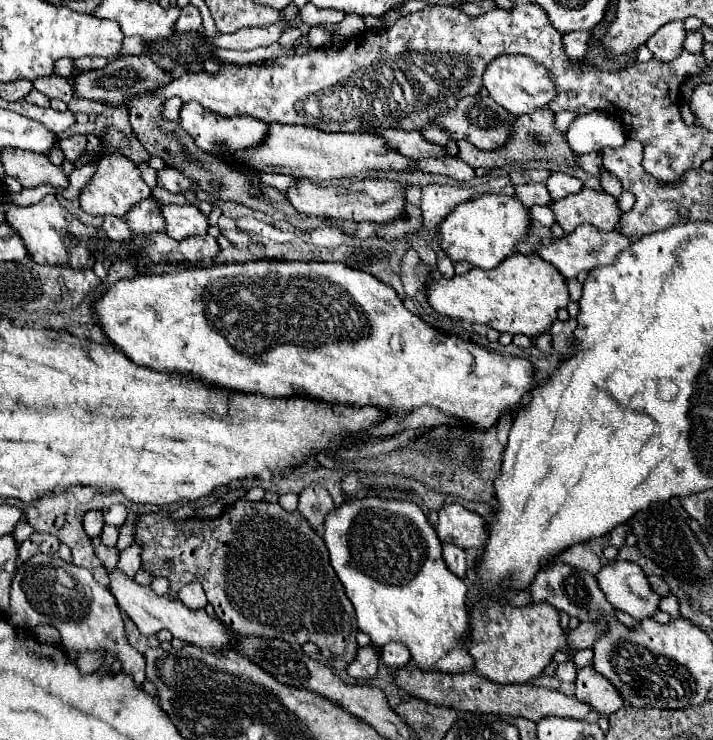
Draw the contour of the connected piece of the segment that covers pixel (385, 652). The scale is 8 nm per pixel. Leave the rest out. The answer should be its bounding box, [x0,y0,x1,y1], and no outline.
[380,643,410,669]

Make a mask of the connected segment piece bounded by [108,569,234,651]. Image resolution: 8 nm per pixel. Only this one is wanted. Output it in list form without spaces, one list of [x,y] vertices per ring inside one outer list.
[[[114,569],[108,573],[110,575],[110,591],[112,595],[116,597],[118,601],[118,607],[124,609],[124,613],[136,623],[136,627],[140,629],[142,635],[156,635],[160,629],[168,629],[174,637],[186,641],[186,643],[192,643],[196,647],[200,647],[202,651],[226,651],[232,647],[232,631],[228,629],[228,625],[224,625],[218,617],[212,617],[206,613],[206,609],[188,609],[180,599],[172,599],[170,595],[156,595],[150,587],[144,587],[144,585],[138,585],[132,577],[126,577],[122,571]]]

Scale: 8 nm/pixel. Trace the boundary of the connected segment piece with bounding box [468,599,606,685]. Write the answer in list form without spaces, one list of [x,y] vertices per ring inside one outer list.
[[[490,599],[482,603],[490,621],[484,627],[474,627],[468,651],[474,659],[474,669],[500,685],[532,681],[544,671],[556,651],[564,651],[567,647],[575,651],[592,648],[598,635],[606,631],[606,625],[598,621],[582,622],[575,631],[566,633],[560,625],[560,613],[548,603],[530,603],[526,607],[512,607]]]

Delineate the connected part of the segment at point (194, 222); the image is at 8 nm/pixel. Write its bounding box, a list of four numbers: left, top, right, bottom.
[154,199,208,239]

